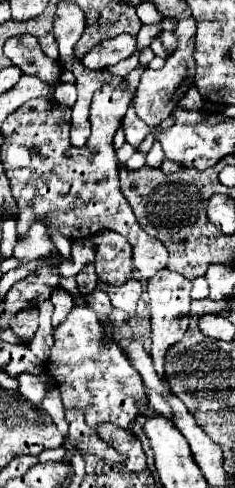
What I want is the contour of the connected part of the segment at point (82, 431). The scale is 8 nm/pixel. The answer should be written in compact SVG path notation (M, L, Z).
M67 410L65 417L69 424L68 435L64 440L66 445L76 444L82 454L90 452L90 454L104 458L106 462L122 462L124 460L116 450L112 450L98 438L97 432L86 424L81 410Z

